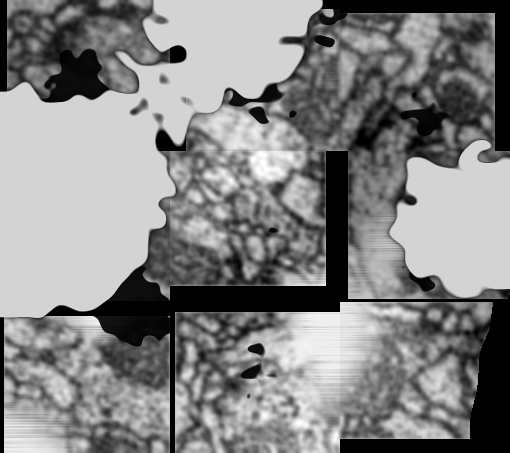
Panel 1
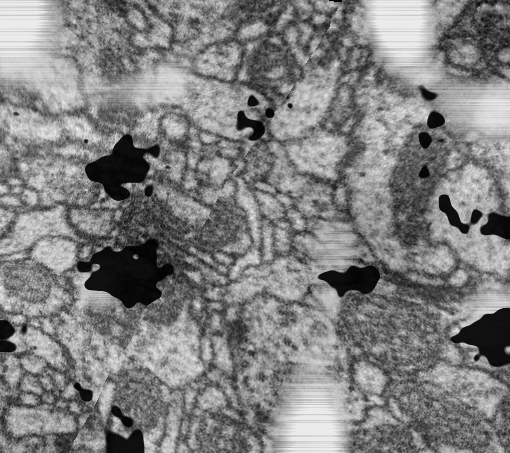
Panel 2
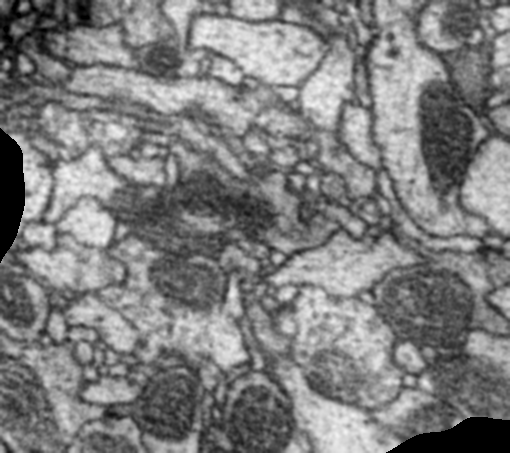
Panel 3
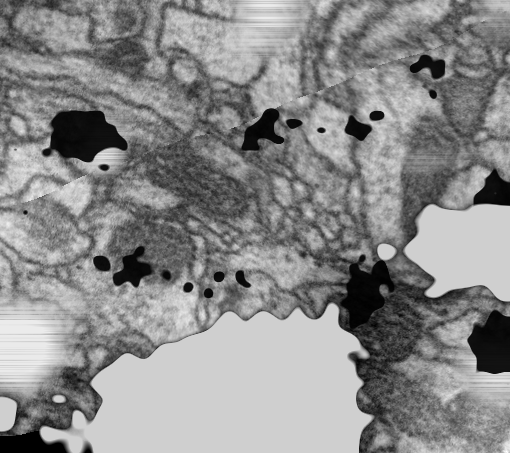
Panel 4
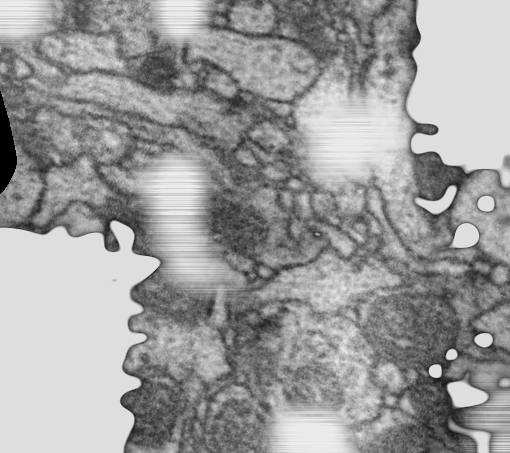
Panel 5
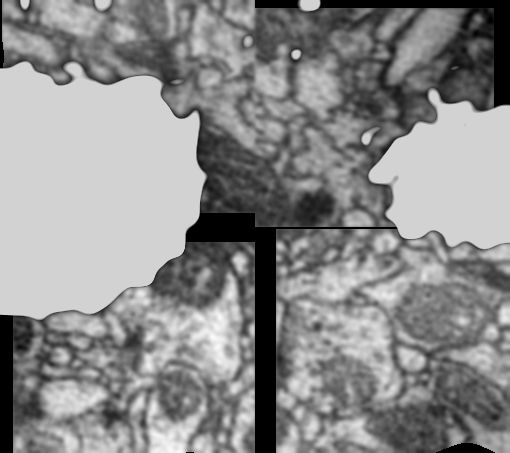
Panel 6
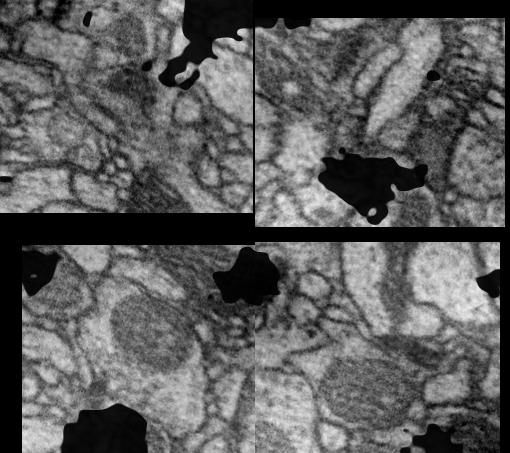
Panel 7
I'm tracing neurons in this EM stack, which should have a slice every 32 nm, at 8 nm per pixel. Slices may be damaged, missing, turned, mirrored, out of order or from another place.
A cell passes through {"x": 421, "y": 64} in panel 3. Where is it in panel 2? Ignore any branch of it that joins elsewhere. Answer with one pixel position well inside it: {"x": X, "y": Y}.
{"x": 404, "y": 159}

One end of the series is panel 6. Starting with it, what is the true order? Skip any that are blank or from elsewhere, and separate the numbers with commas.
6, 7, 2, 4, 1, 5, 3

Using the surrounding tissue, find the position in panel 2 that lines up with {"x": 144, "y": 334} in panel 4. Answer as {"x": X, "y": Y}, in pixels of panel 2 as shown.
{"x": 150, "y": 370}

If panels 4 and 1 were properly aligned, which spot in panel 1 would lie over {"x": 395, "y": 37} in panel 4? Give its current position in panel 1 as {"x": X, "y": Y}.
{"x": 386, "y": 119}

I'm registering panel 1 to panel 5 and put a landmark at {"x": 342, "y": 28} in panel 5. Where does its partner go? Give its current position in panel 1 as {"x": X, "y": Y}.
{"x": 338, "y": 106}

